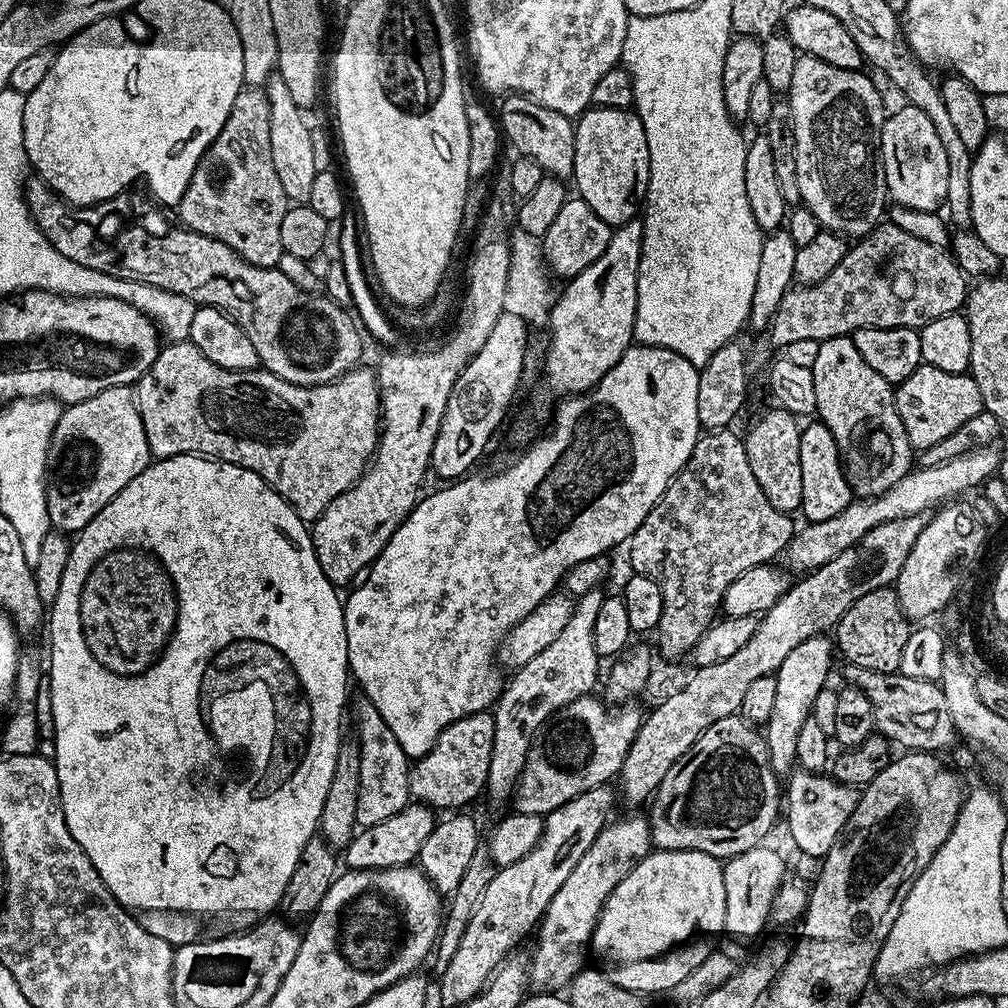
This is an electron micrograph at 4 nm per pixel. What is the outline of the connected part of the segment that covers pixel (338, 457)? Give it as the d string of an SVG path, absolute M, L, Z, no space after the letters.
M177 340L165 343L154 363L136 381L136 409L156 460L195 454L237 464L262 477L288 502L300 520L314 522L338 494L364 475L380 443L380 387L376 384L375 371L364 367L343 372L328 384L307 388L286 382L260 366L249 372L214 366L191 340Z

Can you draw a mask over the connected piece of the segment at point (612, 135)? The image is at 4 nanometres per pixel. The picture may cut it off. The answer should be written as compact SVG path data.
M592 106L580 113L574 127L574 170L571 179L576 180L579 199L585 200L590 210L594 210L594 214L598 214L598 218L607 224L619 226L628 220L637 219L642 201L648 194L650 150L646 142L646 130L642 130L642 122L636 117L635 111Z

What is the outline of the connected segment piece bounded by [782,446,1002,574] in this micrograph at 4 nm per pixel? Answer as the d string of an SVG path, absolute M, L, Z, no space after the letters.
M989 446L986 448L975 448L972 452L962 454L945 464L930 466L929 468L917 467L911 472L907 472L902 479L890 490L875 498L856 498L852 503L842 510L842 514L834 514L834 518L826 518L826 522L817 524L805 523L804 529L797 531L784 549L783 559L788 559L787 567L796 574L807 574L814 568L822 567L826 562L830 562L842 550L846 550L854 542L862 538L874 526L882 522L890 522L898 518L907 516L918 516L926 512L926 508L941 505L951 498L960 498L963 492L971 493L979 489L984 481L997 475L1002 459L999 447Z

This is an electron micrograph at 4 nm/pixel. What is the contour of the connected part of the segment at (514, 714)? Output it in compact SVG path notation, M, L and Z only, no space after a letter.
M600 588L579 597L572 605L569 621L562 634L546 650L511 673L512 681L503 685L494 705L494 746L490 750L490 770L486 796L496 804L513 799L516 784L526 766L526 754L539 728L562 706L589 695L602 676L602 658L594 650L594 621L602 607L605 593Z

